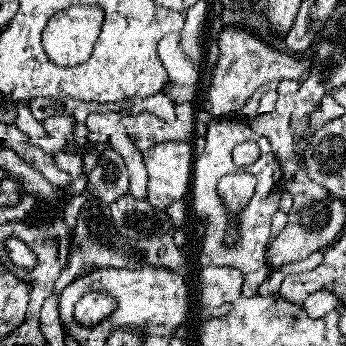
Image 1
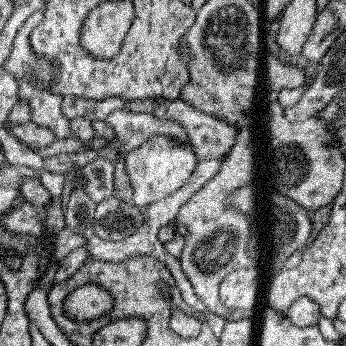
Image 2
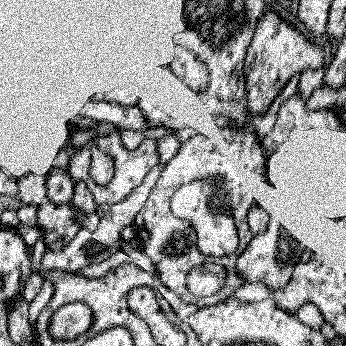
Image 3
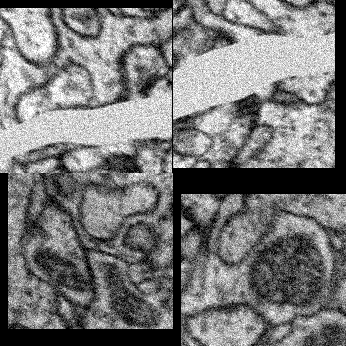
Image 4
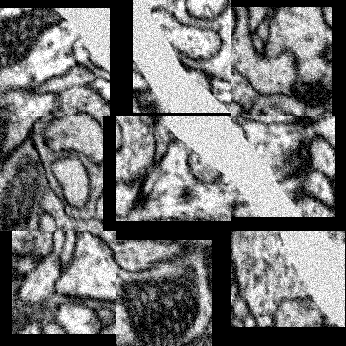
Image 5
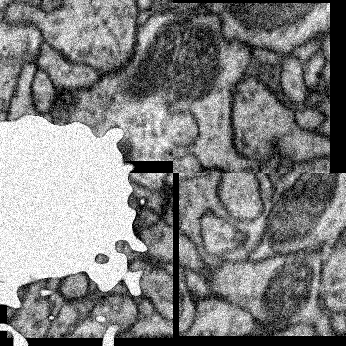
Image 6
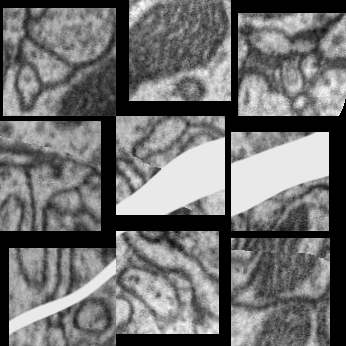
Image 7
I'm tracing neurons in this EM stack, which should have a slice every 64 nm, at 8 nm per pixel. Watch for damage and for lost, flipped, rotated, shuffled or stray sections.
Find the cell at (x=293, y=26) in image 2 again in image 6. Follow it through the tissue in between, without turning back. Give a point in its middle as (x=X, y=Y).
(x=292, y=71)

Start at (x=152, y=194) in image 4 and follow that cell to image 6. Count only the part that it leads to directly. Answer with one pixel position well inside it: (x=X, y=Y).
(x=218, y=236)

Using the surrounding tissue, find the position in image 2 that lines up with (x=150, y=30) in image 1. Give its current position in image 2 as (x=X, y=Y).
(x=171, y=27)

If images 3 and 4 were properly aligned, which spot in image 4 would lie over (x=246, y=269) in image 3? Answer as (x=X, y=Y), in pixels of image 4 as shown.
(x=62, y=232)

